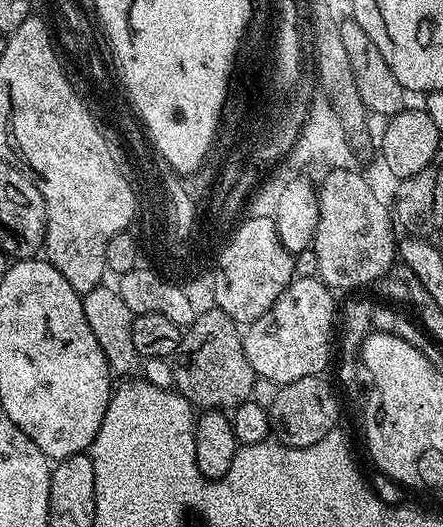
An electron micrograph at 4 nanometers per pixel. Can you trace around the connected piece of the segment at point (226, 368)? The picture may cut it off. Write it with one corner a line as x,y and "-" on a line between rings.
218,308
210,309
204,314
203,311
196,313
195,321
182,331
179,348
173,355
174,389
178,390
191,403
192,407
198,408
200,411
230,412
250,399
256,376
249,360
245,360
243,335
240,327
229,316
225,316
225,312
221,312

